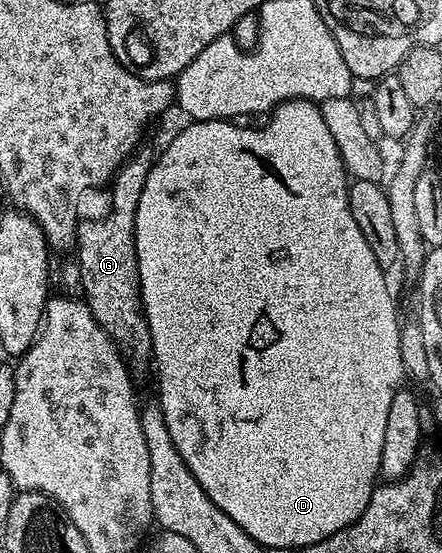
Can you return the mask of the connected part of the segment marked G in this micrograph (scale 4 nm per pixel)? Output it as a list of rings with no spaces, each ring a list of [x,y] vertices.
[[[144,148],[135,153],[120,166],[109,183],[111,190],[111,207],[104,218],[95,218],[92,222],[80,221],[75,231],[77,251],[79,250],[79,282],[83,285],[87,307],[93,312],[97,324],[108,334],[119,348],[120,354],[128,363],[152,361],[151,333],[146,316],[143,315],[143,300],[139,296],[139,269],[135,255],[135,213],[137,200],[141,200],[141,188],[145,188],[145,176],[149,176],[153,154]]]

